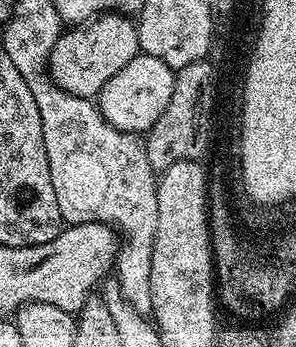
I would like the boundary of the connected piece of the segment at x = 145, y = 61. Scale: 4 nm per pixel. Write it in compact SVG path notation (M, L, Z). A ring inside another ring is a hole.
M139 53L101 92L97 95L97 105L103 118L113 124L121 132L142 135L155 125L158 117L165 112L169 99L173 96L173 84L176 71L165 64L165 60L157 60L157 56Z

